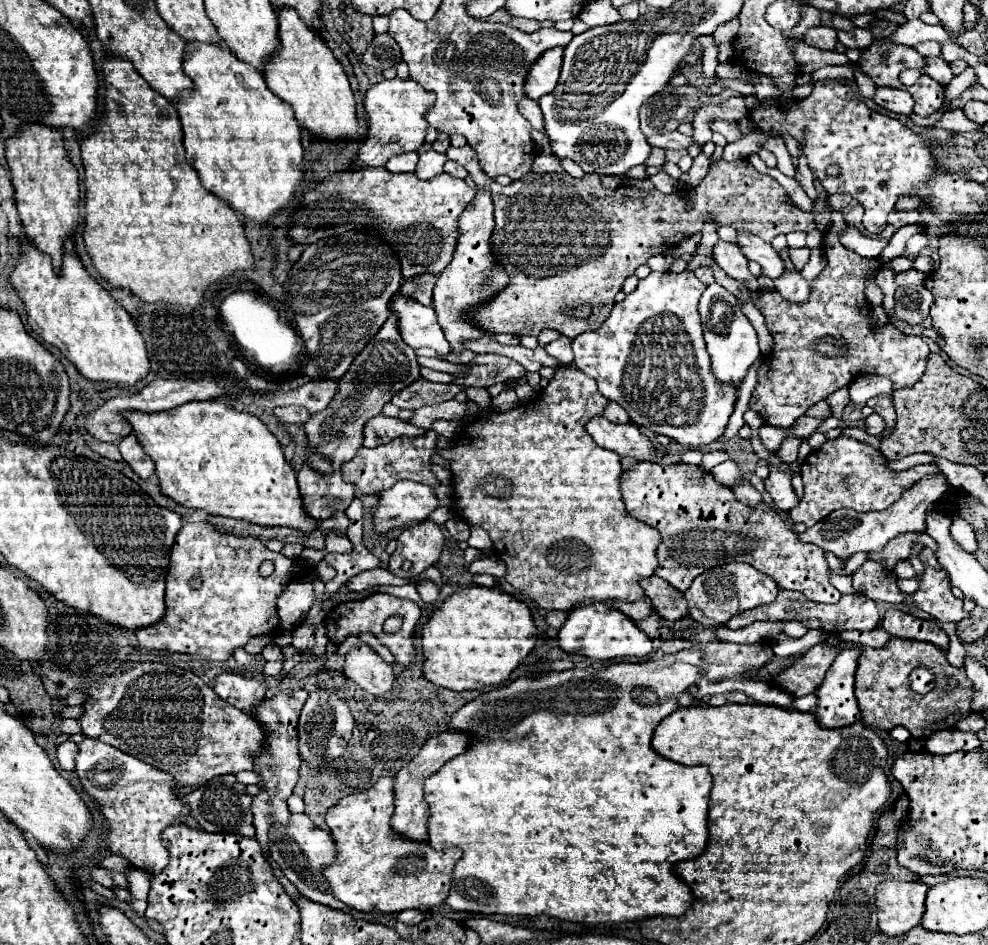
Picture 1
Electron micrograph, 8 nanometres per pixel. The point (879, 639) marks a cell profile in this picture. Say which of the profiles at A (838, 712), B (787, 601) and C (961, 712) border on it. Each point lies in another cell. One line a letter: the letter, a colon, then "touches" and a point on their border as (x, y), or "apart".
A: touches (854, 644)
B: touches (858, 630)
C: touches (876, 648)

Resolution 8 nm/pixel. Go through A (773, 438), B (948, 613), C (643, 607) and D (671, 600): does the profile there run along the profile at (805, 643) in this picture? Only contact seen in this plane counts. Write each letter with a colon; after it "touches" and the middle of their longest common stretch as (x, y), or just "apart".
A: apart
B: apart
C: apart
D: apart

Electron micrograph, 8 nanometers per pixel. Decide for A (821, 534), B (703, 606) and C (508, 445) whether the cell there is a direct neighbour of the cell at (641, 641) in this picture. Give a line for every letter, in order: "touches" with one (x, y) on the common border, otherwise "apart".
A: apart
B: apart
C: touches (588, 602)

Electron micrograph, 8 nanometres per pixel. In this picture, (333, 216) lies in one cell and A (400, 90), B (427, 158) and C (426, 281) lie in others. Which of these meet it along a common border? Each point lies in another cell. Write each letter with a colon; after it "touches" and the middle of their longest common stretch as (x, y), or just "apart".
A: touches (369, 166)
B: touches (427, 179)
C: touches (421, 273)

